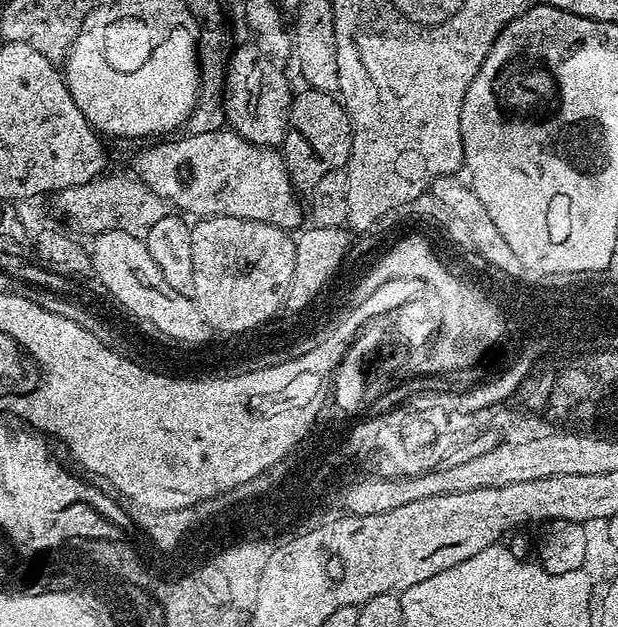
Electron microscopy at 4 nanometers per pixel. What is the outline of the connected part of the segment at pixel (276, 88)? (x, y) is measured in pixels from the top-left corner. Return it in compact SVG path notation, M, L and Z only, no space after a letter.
M255 43L240 45L231 50L224 75L224 115L233 133L255 145L280 147L284 136L289 136L288 112L292 106L294 89L288 86L288 77L279 69L275 60L263 53Z

